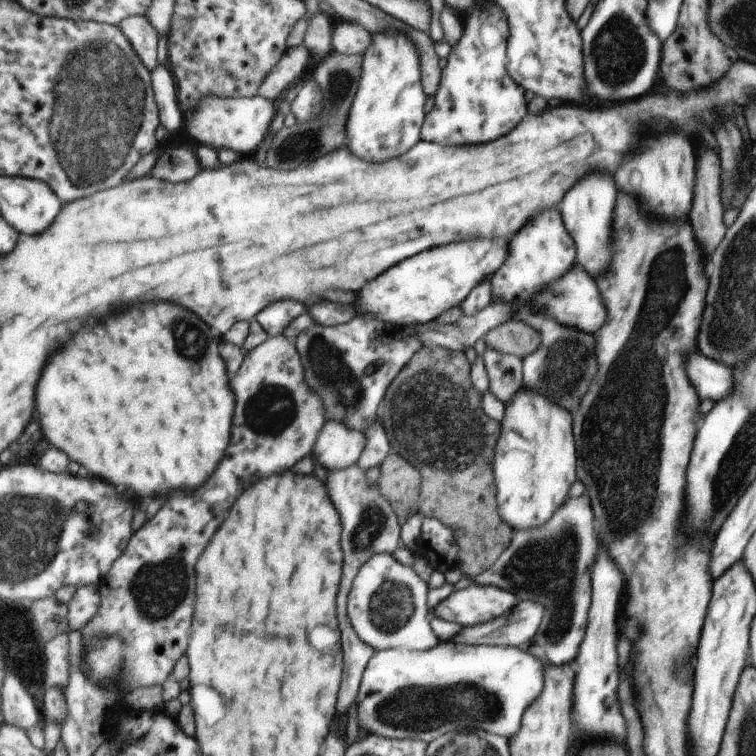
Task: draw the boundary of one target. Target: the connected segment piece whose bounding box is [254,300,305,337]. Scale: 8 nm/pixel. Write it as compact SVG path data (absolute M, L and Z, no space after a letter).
M279 300L279 302L271 302L269 306L265 306L254 316L254 319L269 337L276 337L282 334L285 322L291 322L291 318L295 318L303 312L305 312L303 304L293 302L293 300Z

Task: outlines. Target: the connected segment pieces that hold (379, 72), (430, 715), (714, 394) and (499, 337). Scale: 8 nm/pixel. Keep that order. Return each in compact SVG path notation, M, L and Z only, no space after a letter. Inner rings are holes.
M399 31L370 35L369 46L363 52L362 74L346 120L347 148L353 156L379 162L401 156L421 140L425 96L419 82L420 64L413 48L411 39Z
M443 642L427 651L404 650L401 648L375 651L364 666L356 694L355 720L358 730L361 731L364 729L369 735L375 735L376 737L386 739L413 739L424 742L425 744L429 744L432 740L437 739L438 736L451 731L467 731L475 730L475 728L483 728L484 731L508 738L508 736L515 734L521 728L521 718L524 710L543 692L545 678L545 666L543 664L544 659L540 657L536 650L535 652L533 650L522 652L521 650L517 650L517 648L503 648L503 646L459 646L455 643L447 644L447 642Z
M693 354L687 360L687 372L691 372L691 384L699 388L699 398L709 398L713 402L721 400L732 393L733 370L729 374L729 368L721 368L713 360Z
M511 320L486 332L485 347L522 359L541 347L541 333L521 320Z

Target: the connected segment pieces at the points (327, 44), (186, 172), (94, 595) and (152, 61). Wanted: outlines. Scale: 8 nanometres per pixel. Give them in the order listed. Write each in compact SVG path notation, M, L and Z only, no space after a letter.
M323 12L312 15L301 42L315 60L321 61L332 52L332 28L329 27L328 21Z
M169 147L160 154L152 175L172 183L193 180L202 166L196 154L187 148Z
M99 584L81 587L68 604L69 632L84 632L84 628L98 615L102 594Z
M133 15L123 20L120 27L131 41L143 64L146 64L151 72L156 69L159 33L155 25L146 15Z

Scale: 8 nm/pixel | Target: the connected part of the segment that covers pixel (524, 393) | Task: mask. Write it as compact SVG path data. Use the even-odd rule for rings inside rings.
M527 387L517 389L513 396L504 404L503 416L500 423L502 432L499 435L498 446L495 450L494 479L495 492L498 497L498 513L511 528L527 530L538 527L553 516L554 512L565 503L567 488L575 480L575 448L571 434L571 414Z

